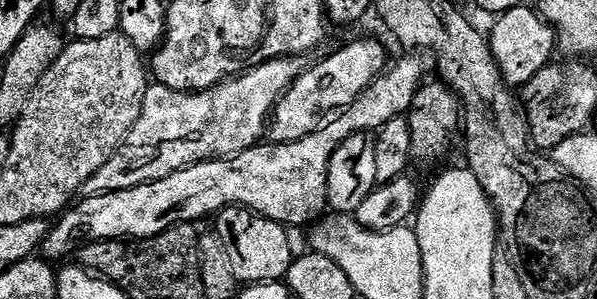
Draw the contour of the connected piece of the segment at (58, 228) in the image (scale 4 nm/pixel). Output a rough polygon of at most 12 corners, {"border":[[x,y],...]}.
{"border":[[395,60],[302,141],[257,145],[69,206],[43,258],[246,207],[287,228],[329,210],[342,141],[407,116]]}

